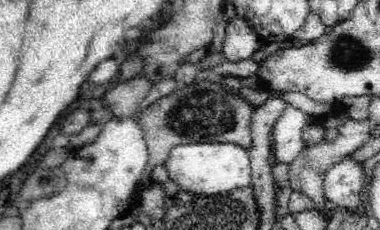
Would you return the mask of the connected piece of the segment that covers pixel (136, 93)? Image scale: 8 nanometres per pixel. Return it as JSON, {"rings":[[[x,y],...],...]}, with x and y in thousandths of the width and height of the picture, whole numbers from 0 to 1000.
{"rings":[[[353,330],[316,365],[289,365],[274,409],[274,452],[300,496],[300,513],[342,513],[363,487],[368,452],[400,391],[400,357],[384,330]]]}

